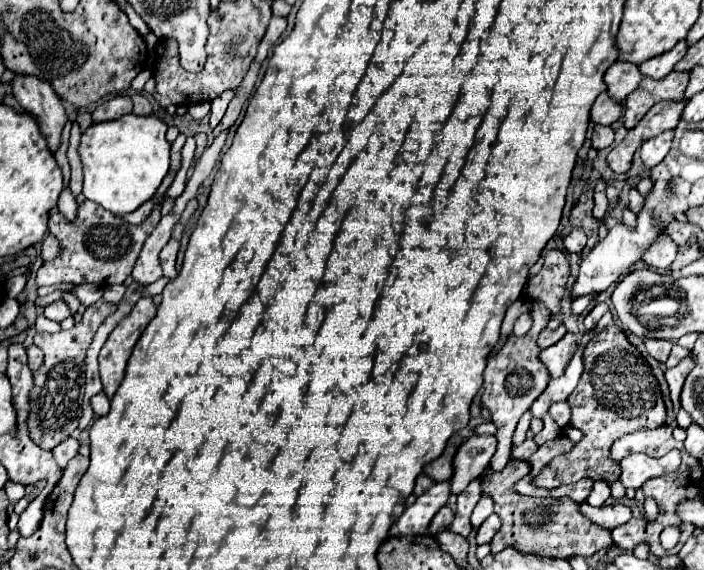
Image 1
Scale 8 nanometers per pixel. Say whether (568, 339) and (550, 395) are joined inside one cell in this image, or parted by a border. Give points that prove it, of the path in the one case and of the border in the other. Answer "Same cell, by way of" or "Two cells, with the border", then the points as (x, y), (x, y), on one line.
Two cells, with the border (550, 379), (559, 378), (559, 376), (563, 375), (564, 369), (567, 367), (568, 361), (572, 358), (572, 353), (575, 353), (577, 346)

